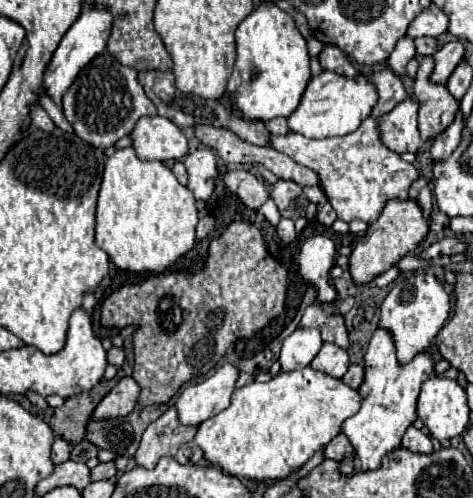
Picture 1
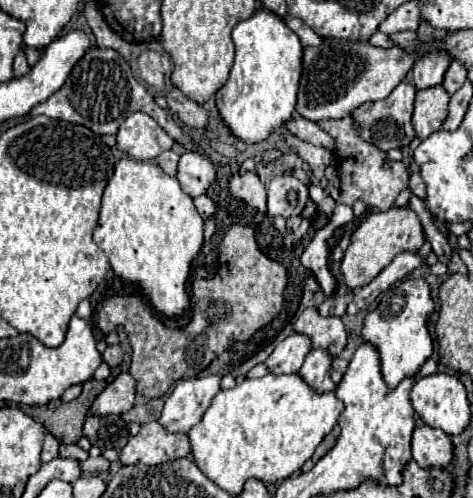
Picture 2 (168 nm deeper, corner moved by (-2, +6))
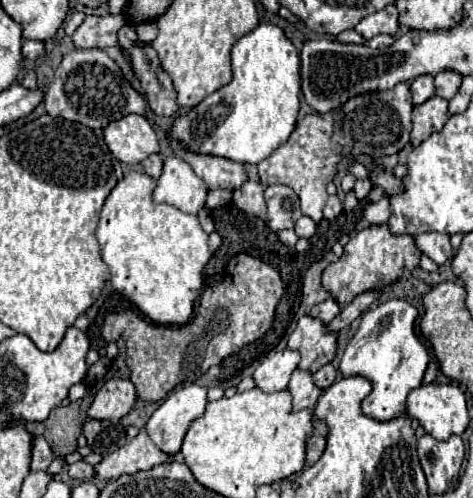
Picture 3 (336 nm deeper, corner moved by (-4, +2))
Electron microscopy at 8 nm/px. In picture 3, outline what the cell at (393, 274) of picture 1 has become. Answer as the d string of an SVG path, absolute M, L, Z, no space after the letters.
M423 233L415 237L415 245L419 247L421 253L431 257L437 265L445 263L447 259L453 257L453 249L449 243L449 235L445 233Z

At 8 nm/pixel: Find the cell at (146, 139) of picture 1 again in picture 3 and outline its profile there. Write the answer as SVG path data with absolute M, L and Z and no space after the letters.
M125 115L103 129L109 151L127 165L137 165L151 153L159 153L157 135L143 115Z

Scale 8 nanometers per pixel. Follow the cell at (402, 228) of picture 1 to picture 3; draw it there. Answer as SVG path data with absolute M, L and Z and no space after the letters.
M385 225L365 227L349 239L341 259L325 267L321 285L343 307L365 291L385 291L393 283L397 283L405 271L413 271L419 265L419 257L421 251L417 249L413 237L393 237L393 233L385 229Z

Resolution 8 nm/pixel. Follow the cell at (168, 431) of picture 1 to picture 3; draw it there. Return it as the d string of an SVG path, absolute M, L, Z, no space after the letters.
M141 431L135 439L125 443L121 449L103 457L95 465L95 477L97 479L117 479L125 473L145 471L165 461L167 461L167 455L161 453L153 445L153 441L149 441L149 435L145 431Z

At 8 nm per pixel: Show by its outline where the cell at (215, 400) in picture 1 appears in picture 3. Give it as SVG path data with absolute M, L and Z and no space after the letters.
M179 385L147 419L143 431L153 439L163 453L177 453L193 419L197 419L207 405L207 389L201 385Z

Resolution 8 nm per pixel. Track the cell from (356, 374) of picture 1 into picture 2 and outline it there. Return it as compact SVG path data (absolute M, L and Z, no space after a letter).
M337 357L337 359L333 361L333 365L331 365L331 379L333 379L335 385L341 383L347 367L349 367L349 361L345 361L345 359L341 359L341 357Z

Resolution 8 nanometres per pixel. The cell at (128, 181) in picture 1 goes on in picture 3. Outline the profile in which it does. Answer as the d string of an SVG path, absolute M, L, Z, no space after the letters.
M131 171L127 173L117 185L115 189L111 191L111 195L107 197L105 205L103 205L103 211L101 211L101 219L99 219L99 225L97 225L97 241L101 245L101 257L103 261L107 263L109 271L111 271L111 285L117 293L121 293L123 297L127 297L147 319L151 319L153 323L157 325L185 325L189 321L189 317L193 315L193 305L195 305L195 299L199 297L201 289L203 289L203 269L207 265L207 261L211 259L211 251L209 251L209 245L207 245L207 233L201 229L199 225L199 219L195 215L187 215L187 213L181 213L177 207L173 205L165 205L165 203L153 203L151 201L151 191L153 191L153 185L155 185L155 179L151 177L145 177L145 173L141 171Z

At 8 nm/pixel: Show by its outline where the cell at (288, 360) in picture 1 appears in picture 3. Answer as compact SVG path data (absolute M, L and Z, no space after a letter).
M291 349L279 351L273 357L267 357L253 373L255 387L259 387L265 393L283 391L289 383L291 373L297 369L299 359L301 357L297 357L297 353L293 353Z

